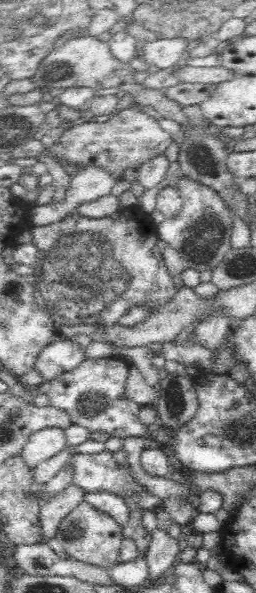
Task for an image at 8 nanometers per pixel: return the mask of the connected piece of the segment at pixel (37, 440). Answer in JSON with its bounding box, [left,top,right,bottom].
[21,428,66,470]

